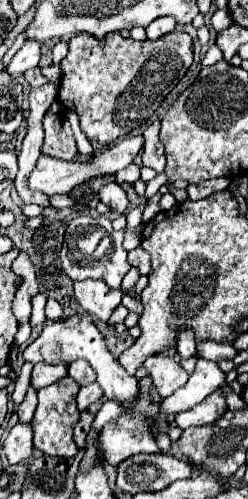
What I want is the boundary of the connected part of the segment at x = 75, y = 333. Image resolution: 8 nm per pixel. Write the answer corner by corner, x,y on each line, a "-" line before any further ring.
79,313
79,315
65,317
61,321
47,323
45,329
41,331
41,335
31,345
27,345
27,349
23,351
23,361
29,361
29,363
57,365
57,363
71,363
75,359
87,359
91,363
91,367
95,369
97,374
96,382
101,385
101,389
103,389
107,399
115,399
119,403
127,403
127,401
133,401
139,395
137,379
127,375
117,365
115,357
107,349
105,339
103,339
101,331
95,327
93,317
89,313

